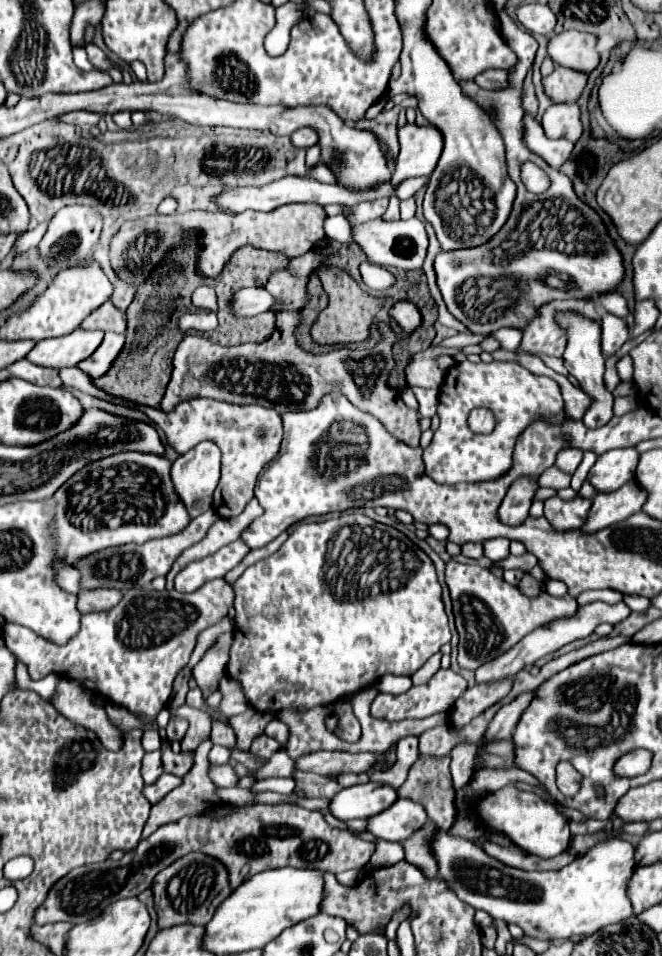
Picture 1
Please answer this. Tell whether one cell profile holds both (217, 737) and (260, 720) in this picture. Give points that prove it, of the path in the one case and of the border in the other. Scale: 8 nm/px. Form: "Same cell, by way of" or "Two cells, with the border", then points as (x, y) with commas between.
Two cells, with the border (229, 720), (236, 734), (235, 746)

